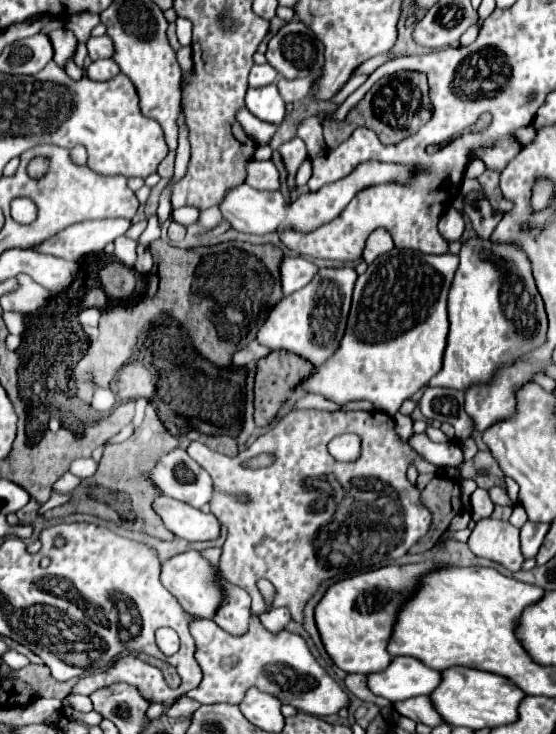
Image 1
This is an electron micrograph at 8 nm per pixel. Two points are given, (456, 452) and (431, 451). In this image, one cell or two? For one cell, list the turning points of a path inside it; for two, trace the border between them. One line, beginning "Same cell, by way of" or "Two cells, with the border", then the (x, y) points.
Same cell, by way of (451, 461)

